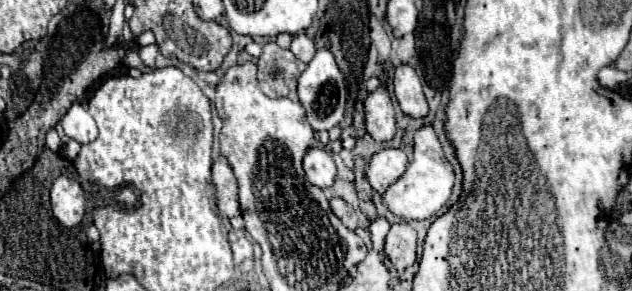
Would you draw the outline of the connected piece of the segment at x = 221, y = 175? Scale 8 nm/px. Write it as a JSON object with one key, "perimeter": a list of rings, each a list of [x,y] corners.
{"perimeter":[[[220,156],[212,166],[212,184],[216,188],[216,204],[222,218],[234,218],[240,214],[238,206],[238,184],[228,166],[228,162]]]}

